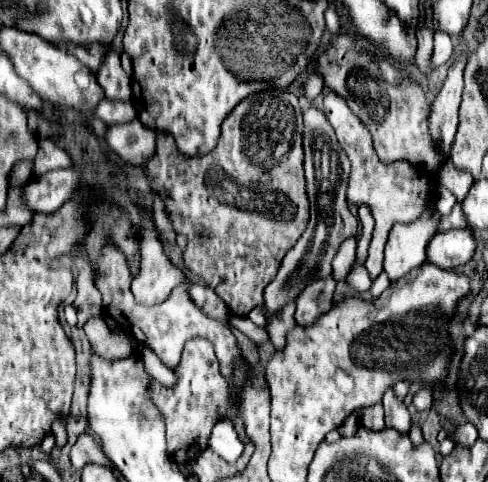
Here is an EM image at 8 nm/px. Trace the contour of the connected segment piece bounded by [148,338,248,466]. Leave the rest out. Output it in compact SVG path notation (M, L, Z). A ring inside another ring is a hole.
M192 338L186 342L184 352L182 352L182 360L174 368L176 384L174 386L162 386L160 382L156 382L152 378L152 382L148 386L150 402L156 406L156 410L162 414L162 418L166 422L168 456L176 464L186 466L194 458L198 458L198 454L202 454L204 448L208 448L212 428L220 420L224 420L224 418L236 420L236 410L232 408L237 404L238 393L247 379L247 367L248 365L244 360L235 362L236 372L233 387L230 386L226 378L220 374L220 366L216 362L216 354L214 354L212 344L208 340L202 340L202 338Z

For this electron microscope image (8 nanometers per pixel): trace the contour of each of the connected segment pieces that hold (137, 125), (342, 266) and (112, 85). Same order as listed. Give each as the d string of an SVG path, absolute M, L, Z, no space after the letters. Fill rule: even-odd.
M136 118L128 124L110 126L106 132L106 142L124 162L144 168L144 158L154 154L156 132Z
M348 238L342 242L342 246L334 258L334 266L332 266L332 276L336 280L344 280L346 274L350 272L350 266L356 258L356 244L358 244L356 238Z
M112 48L108 50L104 64L96 72L96 78L98 78L98 84L102 86L104 96L108 100L126 100L132 96L130 76L122 70L120 54L114 52Z

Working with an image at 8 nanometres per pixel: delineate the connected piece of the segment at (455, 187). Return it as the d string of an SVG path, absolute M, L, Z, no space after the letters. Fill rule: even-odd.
M446 162L442 172L440 172L440 182L458 198L458 202L464 200L470 184L472 184L472 178L468 172L460 172L452 166L452 162Z

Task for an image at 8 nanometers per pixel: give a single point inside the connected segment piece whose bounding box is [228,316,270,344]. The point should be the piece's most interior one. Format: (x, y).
(258, 335)

